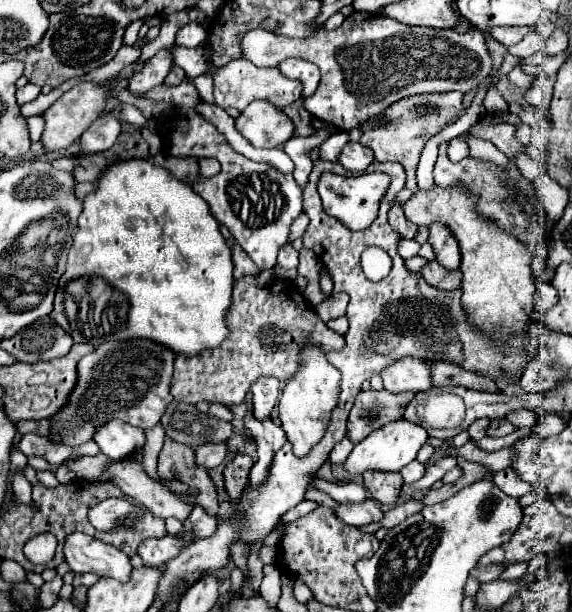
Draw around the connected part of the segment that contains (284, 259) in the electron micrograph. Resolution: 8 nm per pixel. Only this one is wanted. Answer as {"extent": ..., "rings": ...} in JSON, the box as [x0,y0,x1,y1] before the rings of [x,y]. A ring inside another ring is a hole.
{"extent":[277,244,299,268],"rings":[[[285,244],[279,252],[279,258],[277,258],[277,266],[281,268],[297,268],[297,260],[299,258],[299,252],[291,246],[291,244]]]}

